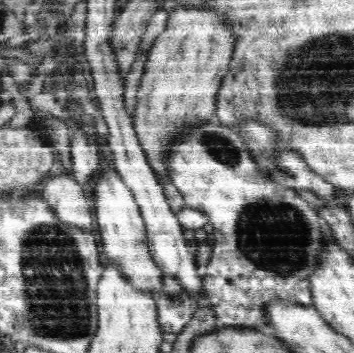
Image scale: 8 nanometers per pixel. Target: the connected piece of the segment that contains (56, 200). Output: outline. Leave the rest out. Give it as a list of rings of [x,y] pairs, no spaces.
[[[68,174],[52,176],[44,182],[42,196],[50,208],[62,218],[62,222],[74,224],[74,226],[88,230],[92,233],[94,228],[94,216],[88,204],[87,194],[82,186]]]

